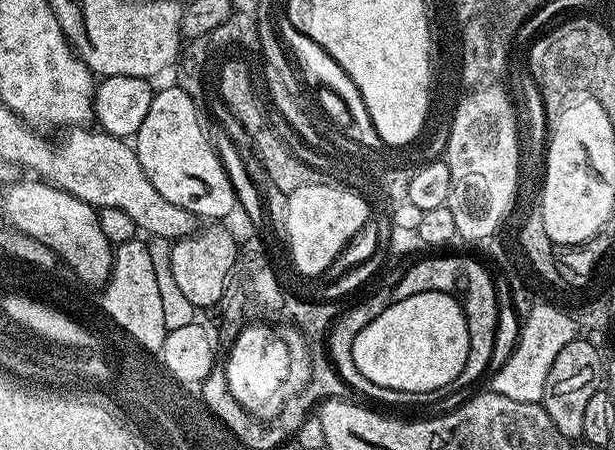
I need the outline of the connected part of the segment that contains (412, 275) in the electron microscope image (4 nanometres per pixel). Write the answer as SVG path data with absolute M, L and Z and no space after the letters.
M435 253L432 259L423 259L419 257L414 260L415 264L408 266L400 279L393 283L391 288L392 300L404 299L405 297L413 297L417 293L421 293L419 289L419 279L435 279L435 283L431 283L431 287L450 287L452 291L456 288L463 287L463 295L461 294L461 306L463 315L467 319L467 328L469 329L469 357L465 361L465 369L461 369L461 373L457 373L457 377L452 381L450 390L452 392L466 392L467 387L471 387L483 374L488 374L490 358L493 357L494 331L498 329L499 307L497 293L491 295L491 288L495 286L492 272L489 270L483 275L488 268L485 266L481 271L479 268L483 265L478 258L462 259L459 255L439 255L443 253Z

